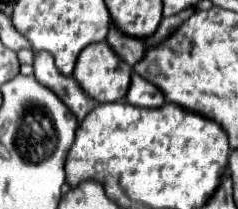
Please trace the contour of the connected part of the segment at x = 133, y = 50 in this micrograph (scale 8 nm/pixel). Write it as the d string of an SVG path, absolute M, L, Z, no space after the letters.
M111 24L111 28L109 28L107 42L123 60L127 60L129 66L133 66L135 62L139 62L143 58L143 52L145 52L143 42L131 40L131 36L123 36L121 32L115 32L115 24Z

